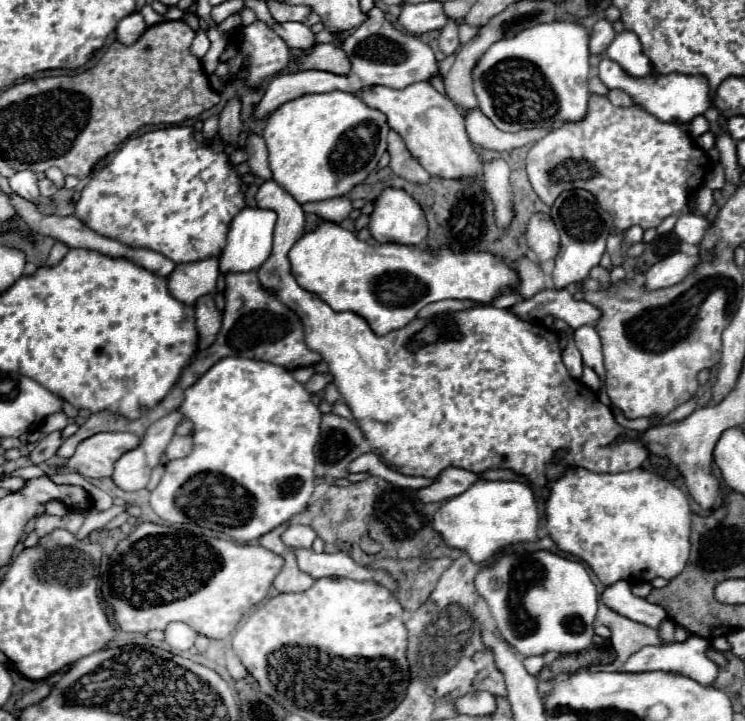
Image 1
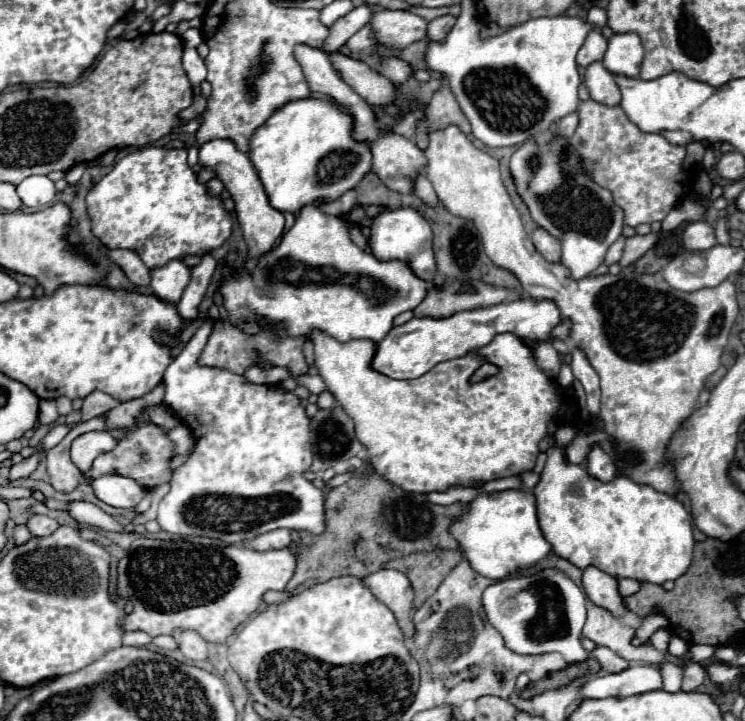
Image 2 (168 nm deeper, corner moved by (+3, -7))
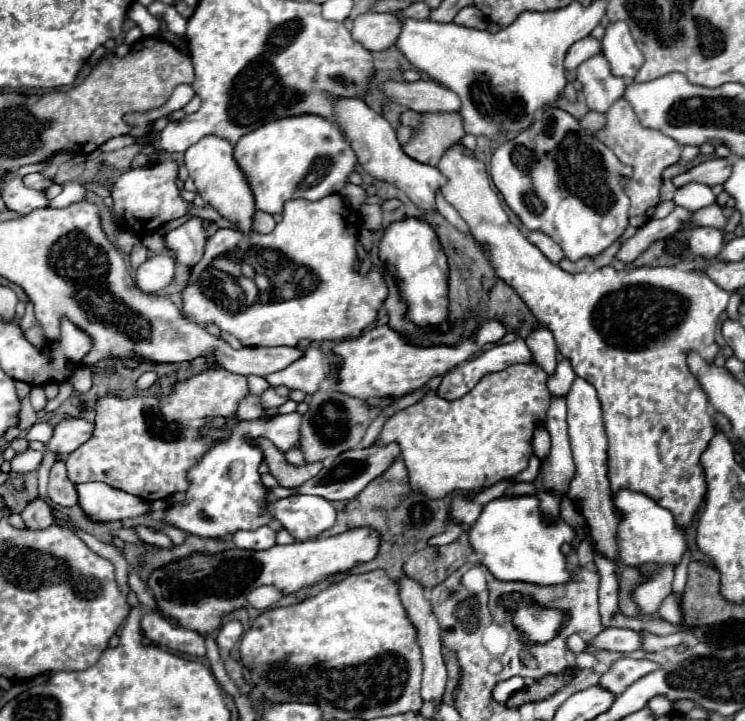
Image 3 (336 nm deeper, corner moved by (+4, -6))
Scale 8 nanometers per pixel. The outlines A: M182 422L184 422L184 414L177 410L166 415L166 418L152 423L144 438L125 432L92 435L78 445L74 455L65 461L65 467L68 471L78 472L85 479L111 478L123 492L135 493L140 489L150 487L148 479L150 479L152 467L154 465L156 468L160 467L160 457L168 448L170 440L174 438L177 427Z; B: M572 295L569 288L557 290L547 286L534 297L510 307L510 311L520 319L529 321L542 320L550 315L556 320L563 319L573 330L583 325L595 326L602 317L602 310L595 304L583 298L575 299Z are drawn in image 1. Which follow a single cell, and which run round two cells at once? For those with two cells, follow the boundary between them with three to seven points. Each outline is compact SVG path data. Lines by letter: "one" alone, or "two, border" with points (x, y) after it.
A: two, border (142, 438), (137, 446), (128, 450), (113, 465), (111, 477)
B: one

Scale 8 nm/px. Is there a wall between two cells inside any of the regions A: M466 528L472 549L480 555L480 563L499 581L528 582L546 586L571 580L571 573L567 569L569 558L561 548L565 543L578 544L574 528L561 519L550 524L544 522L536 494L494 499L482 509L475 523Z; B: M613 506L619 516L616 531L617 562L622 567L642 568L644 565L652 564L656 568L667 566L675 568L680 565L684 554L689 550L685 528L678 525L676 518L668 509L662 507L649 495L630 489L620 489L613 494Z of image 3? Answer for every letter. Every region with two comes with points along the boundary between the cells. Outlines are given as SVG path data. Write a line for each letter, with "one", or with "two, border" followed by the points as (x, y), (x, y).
A: one
B: one

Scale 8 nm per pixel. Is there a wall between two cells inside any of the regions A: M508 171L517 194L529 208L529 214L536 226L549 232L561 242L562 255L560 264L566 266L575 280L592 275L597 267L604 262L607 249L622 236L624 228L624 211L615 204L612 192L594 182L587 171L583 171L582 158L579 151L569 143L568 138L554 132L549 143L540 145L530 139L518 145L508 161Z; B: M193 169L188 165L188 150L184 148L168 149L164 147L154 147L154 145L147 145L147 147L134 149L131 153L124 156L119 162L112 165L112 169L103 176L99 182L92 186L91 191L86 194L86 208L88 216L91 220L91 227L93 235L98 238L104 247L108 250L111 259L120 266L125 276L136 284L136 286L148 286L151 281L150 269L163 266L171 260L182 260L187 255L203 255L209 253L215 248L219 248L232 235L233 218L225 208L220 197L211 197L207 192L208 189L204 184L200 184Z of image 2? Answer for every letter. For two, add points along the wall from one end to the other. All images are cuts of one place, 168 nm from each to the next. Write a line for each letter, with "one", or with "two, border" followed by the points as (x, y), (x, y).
A: one
B: two, border (108, 250), (110, 248), (131, 249), (149, 269)

